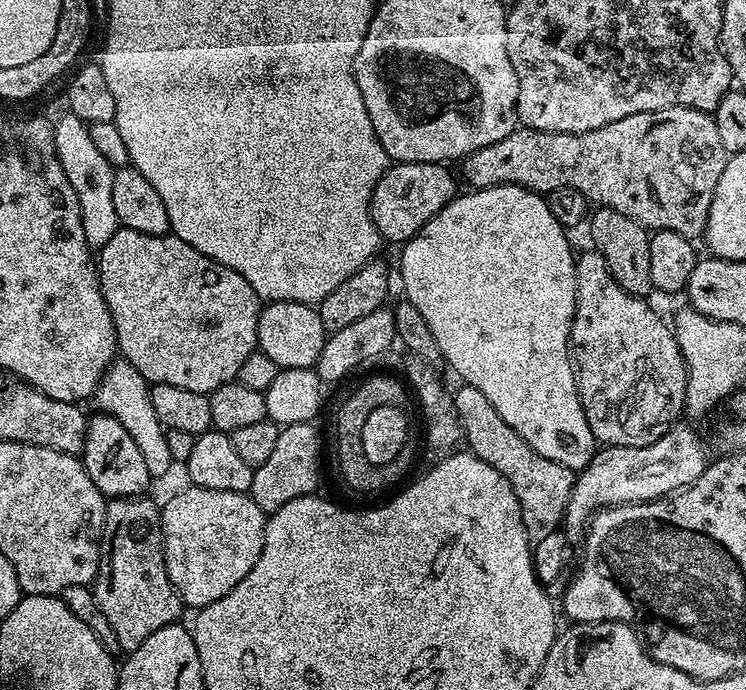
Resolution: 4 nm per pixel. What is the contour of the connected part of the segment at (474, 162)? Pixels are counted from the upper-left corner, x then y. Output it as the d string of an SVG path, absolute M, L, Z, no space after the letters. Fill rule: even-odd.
M643 112L642 114L630 114L618 122L610 122L601 128L595 128L589 132L539 132L536 128L517 127L502 142L494 142L482 150L472 152L465 156L462 161L464 176L472 183L473 189L495 188L497 184L518 184L522 188L529 188L531 192L547 194L559 188L570 187L578 190L585 200L593 205L602 208L612 208L618 214L642 214L640 210L640 194L634 194L636 186L630 186L626 164L632 152L636 148L646 150L646 124L644 122L654 122L654 112Z

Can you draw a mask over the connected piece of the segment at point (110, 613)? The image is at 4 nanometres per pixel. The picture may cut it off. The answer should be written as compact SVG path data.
M125 498L112 500L104 514L104 535L100 546L100 569L96 572L94 595L106 622L114 630L121 649L130 653L136 649L154 630L175 624L181 619L182 601L176 589L168 581L168 571L164 565L164 537L160 531L161 509L156 508L148 498Z

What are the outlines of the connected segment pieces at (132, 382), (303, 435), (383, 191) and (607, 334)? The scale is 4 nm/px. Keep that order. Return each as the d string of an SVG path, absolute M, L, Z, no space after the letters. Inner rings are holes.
M123 358L109 364L108 371L104 373L104 377L96 386L95 400L97 406L100 407L97 409L101 413L113 416L118 422L122 422L130 438L134 438L138 450L142 450L142 458L146 458L149 477L166 475L168 467L173 467L174 464L168 445L168 433L160 419L154 414L150 385L142 374L138 374L134 365Z
M311 423L289 424L281 427L278 442L274 442L274 450L270 458L266 458L266 462L262 462L253 471L250 495L261 512L274 513L282 506L286 506L286 502L297 500L300 496L311 496L317 491L316 483L320 480L320 440L316 437L316 432L312 427Z
M399 162L389 167L372 192L371 206L372 221L376 223L376 230L385 241L407 242L411 240L426 222L430 222L432 216L437 216L448 203L456 199L458 195L456 180L446 169L444 164L401 164Z
M591 250L576 260L576 314L572 318L570 340L580 347L574 360L578 365L580 404L588 419L590 430L604 446L641 448L673 431L680 411L685 411L688 395L688 369L684 353L673 329L668 328L644 305L645 301L632 296L608 273L599 251Z

